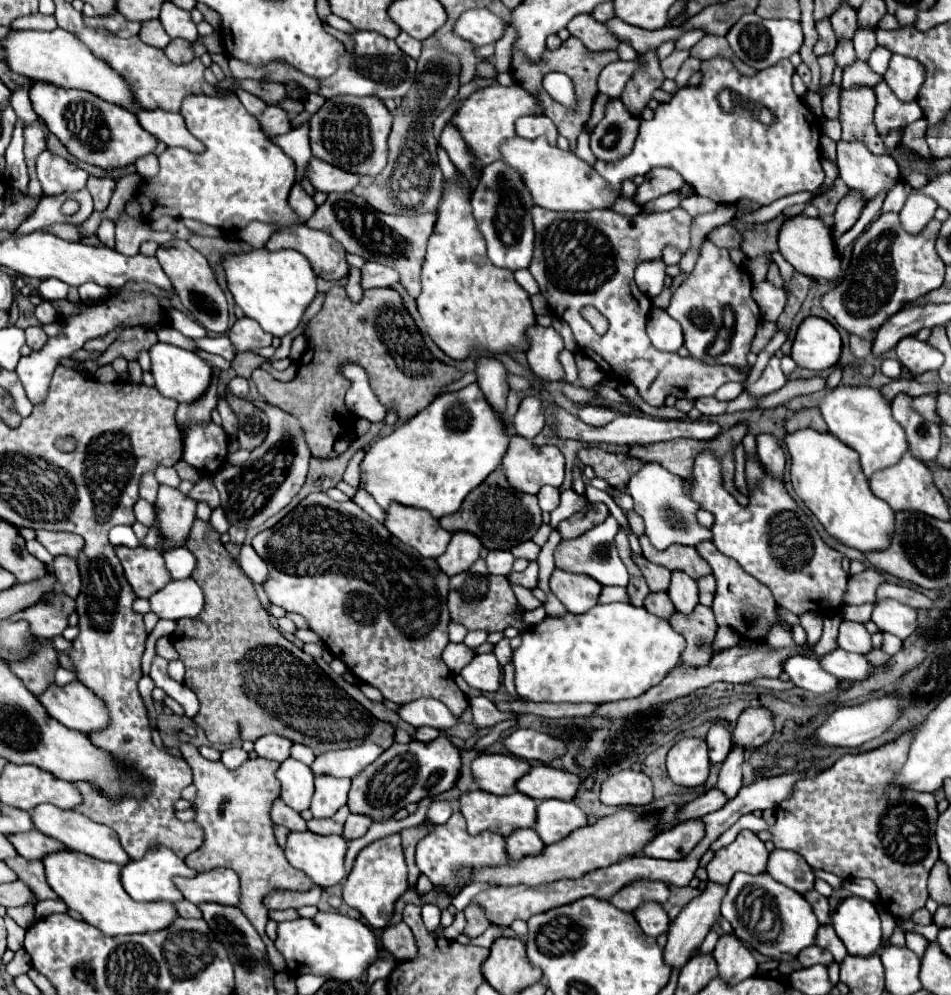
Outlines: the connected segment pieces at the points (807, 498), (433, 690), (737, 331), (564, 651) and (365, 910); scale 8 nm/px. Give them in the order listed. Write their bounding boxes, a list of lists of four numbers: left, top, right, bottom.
[[784,429,894,553],[254,493,468,719],[668,241,760,367],[512,603,684,703],[344,833,408,929]]

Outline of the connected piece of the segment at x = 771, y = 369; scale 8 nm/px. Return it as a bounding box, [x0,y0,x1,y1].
[746,357,788,399]

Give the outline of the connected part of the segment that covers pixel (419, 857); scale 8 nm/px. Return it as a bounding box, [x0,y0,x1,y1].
[416,811,508,887]

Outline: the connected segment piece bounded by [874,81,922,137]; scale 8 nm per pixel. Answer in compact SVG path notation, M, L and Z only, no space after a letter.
M880 81L874 87L874 93L878 99L876 109L874 109L874 123L882 137L886 137L892 129L900 131L908 123L922 117L922 109L916 101L912 101L912 103L898 101L898 97L892 93L892 89L888 89L888 85L884 81Z

